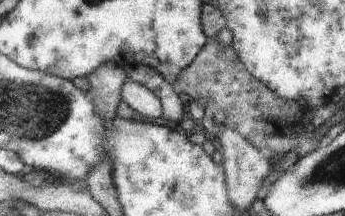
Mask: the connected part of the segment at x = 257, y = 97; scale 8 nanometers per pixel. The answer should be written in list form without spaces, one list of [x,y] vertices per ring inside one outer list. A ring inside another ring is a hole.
[[[215,39],[209,40],[197,59],[181,73],[174,83],[174,89],[187,93],[202,106],[202,125],[208,137],[215,140],[222,128],[228,126],[260,150],[267,145],[269,135],[286,133],[287,129],[299,127],[307,114],[305,101],[280,98],[242,64],[236,50],[231,46],[219,45]]]

